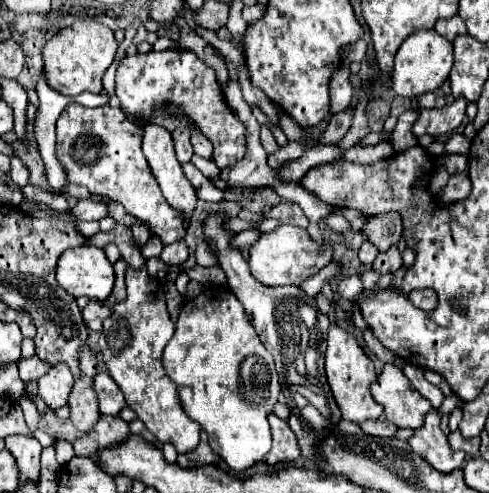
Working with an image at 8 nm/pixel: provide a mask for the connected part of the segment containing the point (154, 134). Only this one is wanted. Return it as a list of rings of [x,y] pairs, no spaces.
[[[148,124],[144,128],[142,150],[168,204],[182,210],[184,216],[190,218],[198,198],[176,158],[170,132],[166,128],[158,128],[156,124]]]

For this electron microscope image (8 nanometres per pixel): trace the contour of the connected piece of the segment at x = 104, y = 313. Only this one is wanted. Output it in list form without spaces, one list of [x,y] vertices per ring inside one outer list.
[[[90,300],[88,306],[82,310],[82,316],[84,316],[86,326],[88,326],[90,330],[94,330],[94,332],[102,332],[102,322],[104,322],[104,318],[108,318],[110,314],[112,314],[112,310],[110,310],[106,304],[98,302],[98,300]]]

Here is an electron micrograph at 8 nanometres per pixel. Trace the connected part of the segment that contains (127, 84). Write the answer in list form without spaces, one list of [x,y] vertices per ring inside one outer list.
[[[164,50],[126,56],[116,72],[116,96],[126,112],[148,116],[154,108],[170,104],[172,110],[180,108],[202,130],[214,146],[214,162],[218,168],[230,168],[244,158],[246,126],[228,106],[220,92],[216,74],[190,50]]]

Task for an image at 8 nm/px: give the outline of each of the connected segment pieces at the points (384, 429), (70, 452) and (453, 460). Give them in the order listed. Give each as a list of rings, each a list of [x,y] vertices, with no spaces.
[[[366,420],[366,422],[360,424],[360,428],[370,436],[382,436],[382,438],[392,438],[396,434],[396,430],[398,430],[388,420]]]
[[[57,439],[54,447],[56,458],[61,466],[66,465],[75,456],[73,445],[66,440]]]
[[[430,408],[424,426],[418,428],[408,442],[414,448],[414,452],[428,460],[438,472],[452,472],[460,468],[466,456],[464,452],[454,452],[450,448],[446,434],[440,430],[438,408]]]

